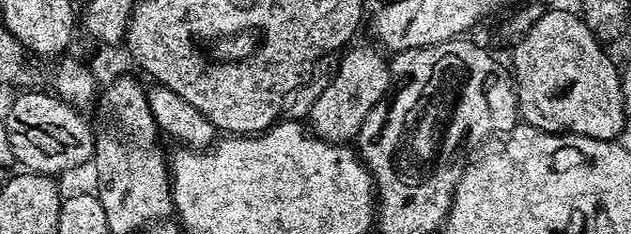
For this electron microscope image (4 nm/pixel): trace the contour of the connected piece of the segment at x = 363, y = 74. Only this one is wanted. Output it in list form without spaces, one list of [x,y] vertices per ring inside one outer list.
[[[372,48],[346,52],[346,57],[340,58],[326,91],[311,108],[308,124],[312,132],[324,141],[330,141],[333,145],[352,142],[363,127],[367,115],[371,115],[375,103],[385,98],[385,92],[389,89],[389,61],[380,48]]]

